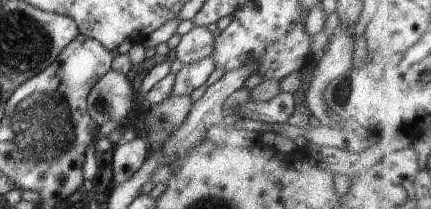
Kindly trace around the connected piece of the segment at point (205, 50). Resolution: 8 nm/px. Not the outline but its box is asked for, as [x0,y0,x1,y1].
[172,26,214,65]

